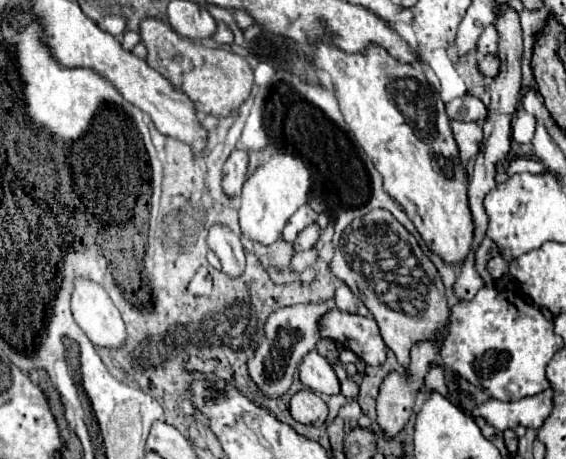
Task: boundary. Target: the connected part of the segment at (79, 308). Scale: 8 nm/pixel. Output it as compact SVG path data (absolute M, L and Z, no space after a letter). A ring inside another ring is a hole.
M75 277L71 313L93 345L121 347L125 341L125 325L121 313L101 283L91 283L85 277Z

